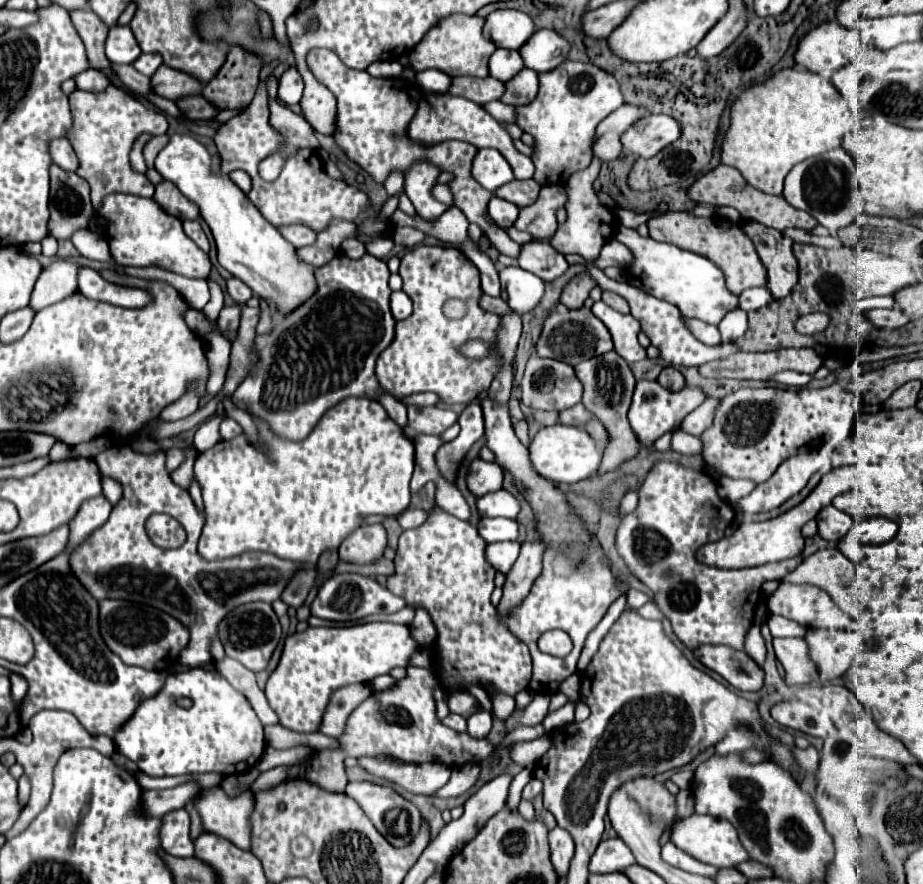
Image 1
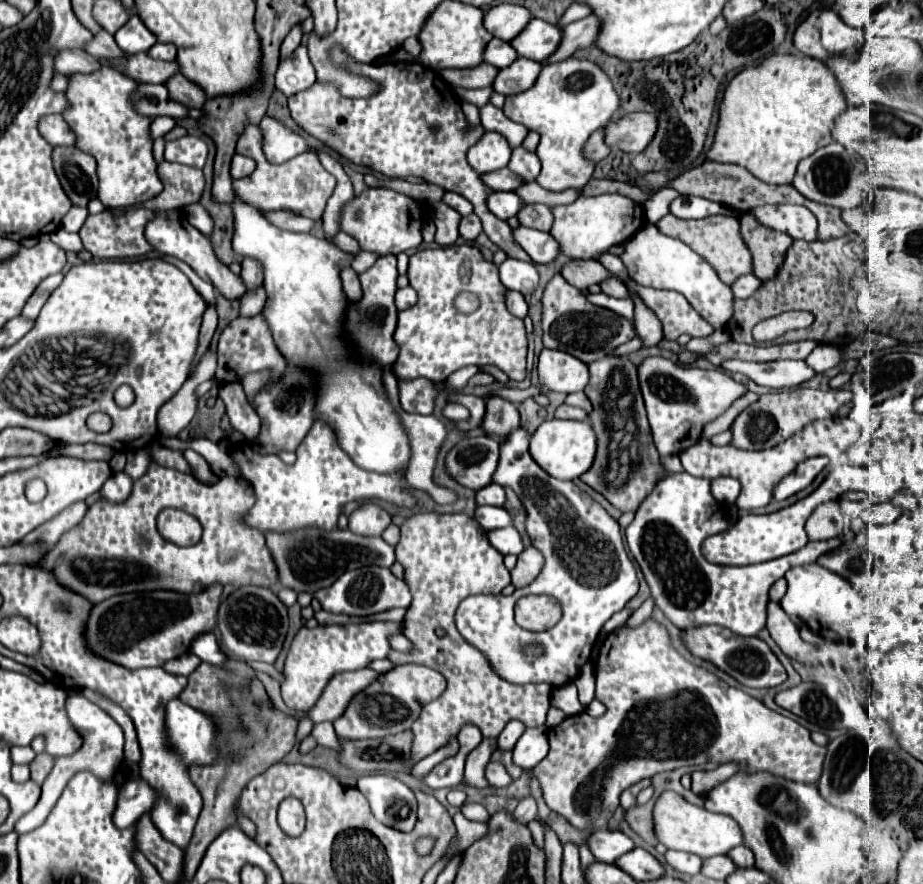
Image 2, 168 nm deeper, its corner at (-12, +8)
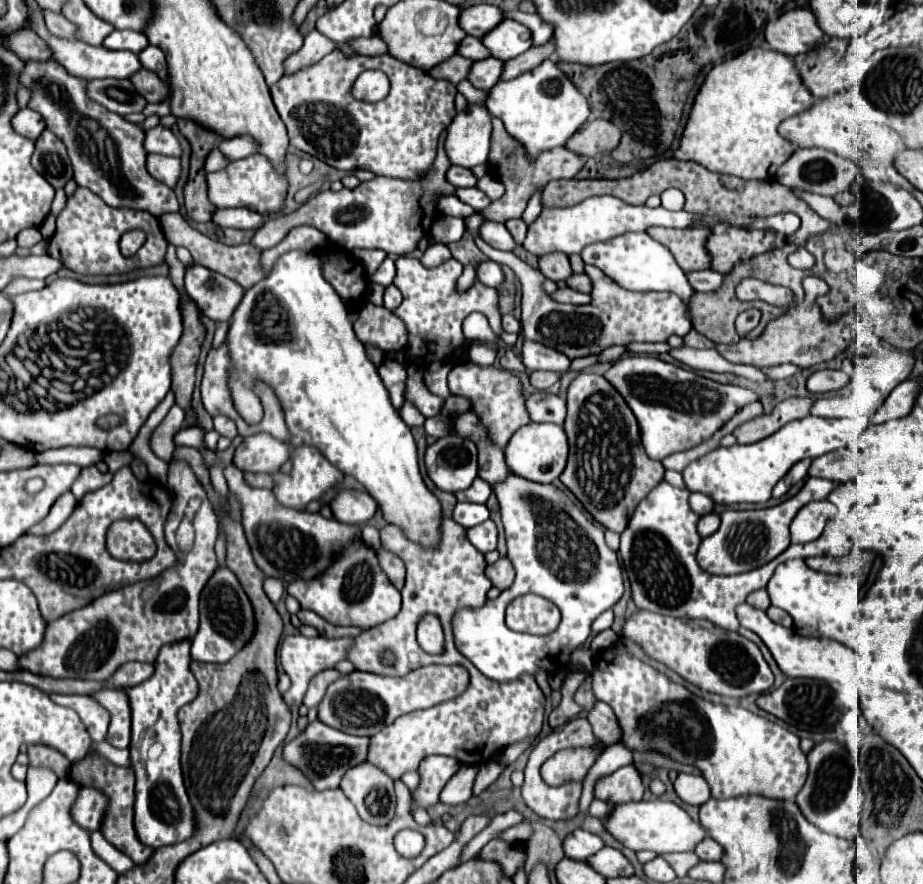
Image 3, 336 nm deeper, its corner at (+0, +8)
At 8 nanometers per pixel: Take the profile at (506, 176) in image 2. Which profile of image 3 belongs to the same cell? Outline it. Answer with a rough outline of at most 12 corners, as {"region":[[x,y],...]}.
{"region":[[451,166],[447,182],[455,188],[469,188],[477,184],[473,172]]}

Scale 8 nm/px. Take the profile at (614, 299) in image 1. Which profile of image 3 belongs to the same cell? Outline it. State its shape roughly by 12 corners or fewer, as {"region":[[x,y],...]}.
{"region":[[571,274],[567,286],[577,292],[591,292],[585,274]]}

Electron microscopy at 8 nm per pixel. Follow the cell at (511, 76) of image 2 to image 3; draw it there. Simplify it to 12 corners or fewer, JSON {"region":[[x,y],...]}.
{"region":[[497,58],[473,62],[467,80],[489,92],[501,78],[503,62]]}

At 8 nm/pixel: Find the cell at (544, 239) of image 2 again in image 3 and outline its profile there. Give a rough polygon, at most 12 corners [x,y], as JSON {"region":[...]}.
{"region":[[485,220],[477,232],[497,250],[513,250],[505,224]]}

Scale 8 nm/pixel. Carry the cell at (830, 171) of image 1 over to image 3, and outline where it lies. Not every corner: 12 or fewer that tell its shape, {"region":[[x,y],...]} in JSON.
{"region":[[797,150],[775,174],[787,188],[835,196],[849,190],[855,162]]}

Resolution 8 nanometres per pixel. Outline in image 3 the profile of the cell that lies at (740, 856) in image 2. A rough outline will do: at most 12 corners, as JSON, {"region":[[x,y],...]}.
{"region":[[711,838],[699,842],[693,852],[701,860],[721,860],[723,848]]}

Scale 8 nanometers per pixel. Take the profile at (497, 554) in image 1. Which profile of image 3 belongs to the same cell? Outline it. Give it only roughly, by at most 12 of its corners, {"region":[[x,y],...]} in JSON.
{"region":[[493,520],[467,530],[467,538],[483,554],[497,548]]}

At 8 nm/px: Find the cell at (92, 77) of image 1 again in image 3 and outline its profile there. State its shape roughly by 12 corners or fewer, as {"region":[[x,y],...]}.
{"region":[[33,30],[7,38],[23,60],[49,60],[51,50]]}

